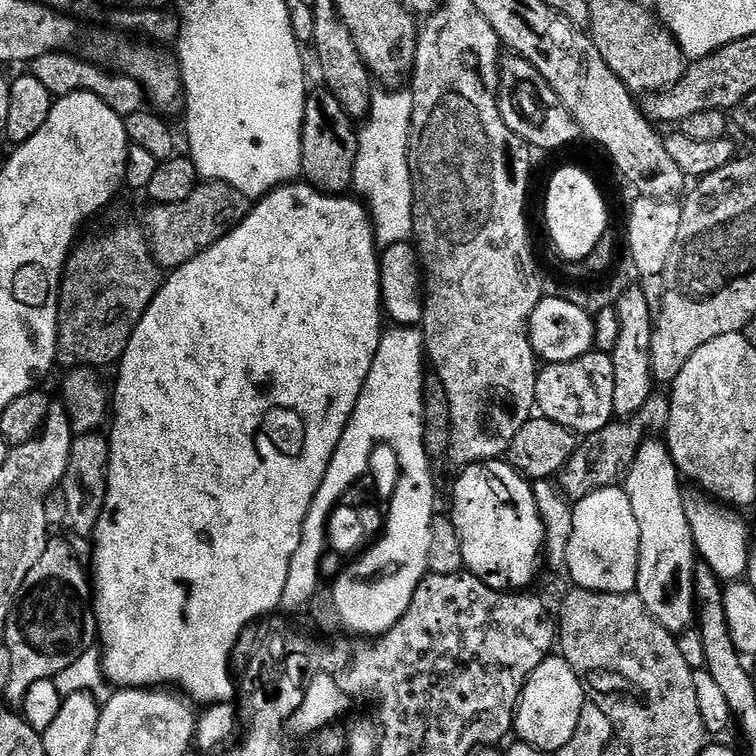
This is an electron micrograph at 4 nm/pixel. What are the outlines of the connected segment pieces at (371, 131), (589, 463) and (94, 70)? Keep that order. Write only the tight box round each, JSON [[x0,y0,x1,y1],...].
[[352,90,416,249],[558,393,671,500],[31,50,146,117]]

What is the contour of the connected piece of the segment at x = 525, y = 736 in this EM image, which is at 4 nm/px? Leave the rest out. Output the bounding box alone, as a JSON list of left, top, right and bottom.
[515,655,586,754]

